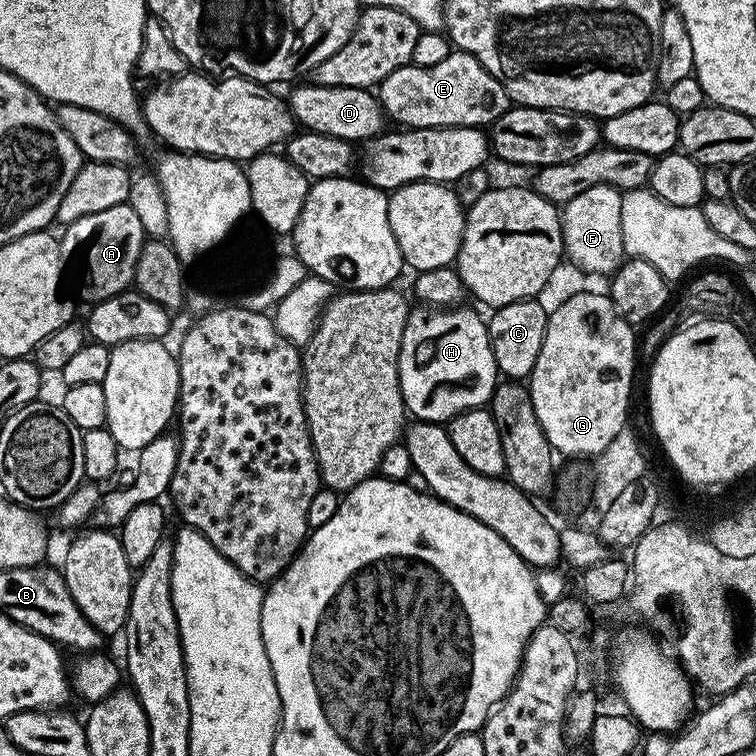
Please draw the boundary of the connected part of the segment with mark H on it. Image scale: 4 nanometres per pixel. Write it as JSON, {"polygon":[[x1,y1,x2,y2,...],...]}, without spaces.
{"polygon":[[416,306,409,311,406,330,402,330,402,346,398,358,400,389,405,409,412,412,417,421,429,424,444,424,458,414,471,408,485,407,491,401,492,392,498,383,498,373,494,362,494,350,490,346,488,325,485,317,479,316,469,306,454,308,434,308]]}

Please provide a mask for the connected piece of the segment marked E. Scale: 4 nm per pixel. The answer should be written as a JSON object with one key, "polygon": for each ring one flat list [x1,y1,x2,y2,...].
{"polygon":[[453,50,438,66,418,66,417,64,404,64,394,74,390,74,378,86,380,105,384,108,384,115,389,121,397,120,397,125,404,128,453,128,454,126,470,126,479,128,491,126,510,107,508,92,494,78,494,74,487,72,469,52]]}

